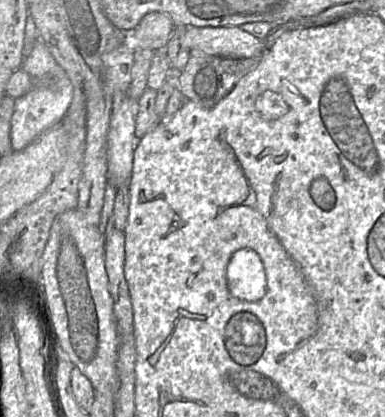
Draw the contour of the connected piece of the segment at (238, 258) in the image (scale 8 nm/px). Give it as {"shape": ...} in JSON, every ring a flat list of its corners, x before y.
{"shape":[[240,249,232,254,226,267,226,279,234,297,255,302,264,294,264,266,259,255,252,249]]}

